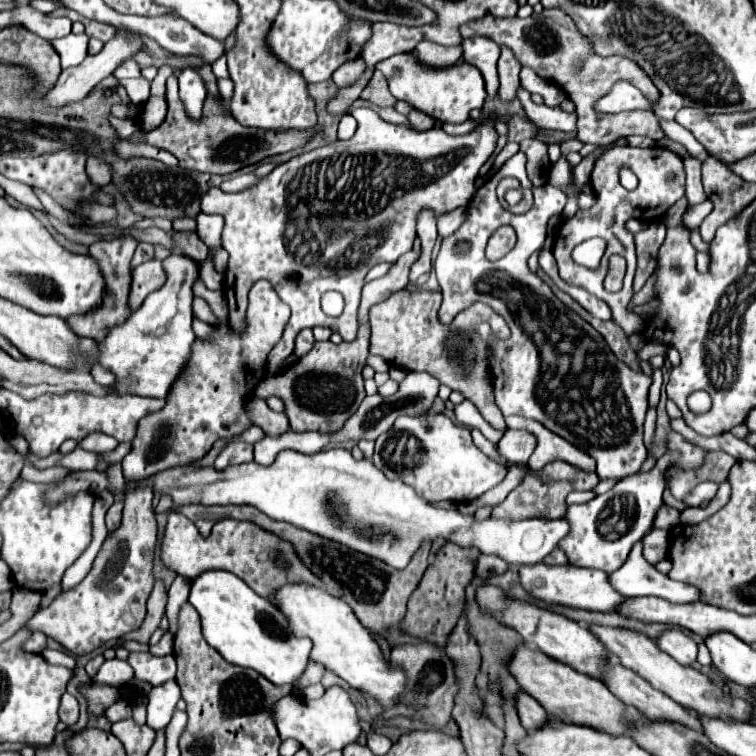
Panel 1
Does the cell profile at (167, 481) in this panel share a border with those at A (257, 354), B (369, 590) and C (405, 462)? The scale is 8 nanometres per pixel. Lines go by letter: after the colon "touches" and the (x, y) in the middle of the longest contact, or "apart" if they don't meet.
A: touches (168, 469)
B: touches (312, 532)
C: touches (403, 483)

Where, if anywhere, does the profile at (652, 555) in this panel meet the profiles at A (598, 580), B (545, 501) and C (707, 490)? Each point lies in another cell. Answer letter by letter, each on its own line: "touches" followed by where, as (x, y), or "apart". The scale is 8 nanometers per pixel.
A: apart
B: apart
C: apart

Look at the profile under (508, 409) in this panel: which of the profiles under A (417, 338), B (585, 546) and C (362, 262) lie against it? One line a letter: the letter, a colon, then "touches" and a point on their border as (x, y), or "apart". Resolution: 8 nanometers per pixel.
A: touches (499, 315)
B: touches (628, 475)
C: touches (471, 198)

